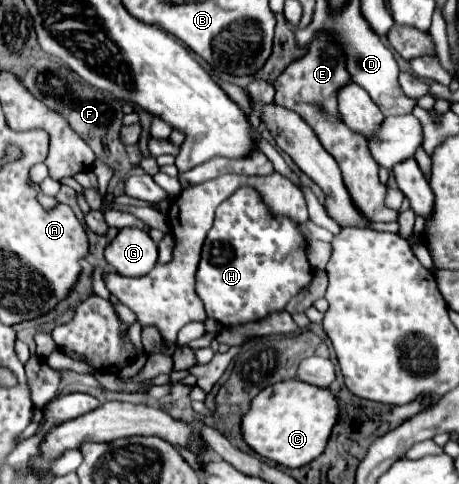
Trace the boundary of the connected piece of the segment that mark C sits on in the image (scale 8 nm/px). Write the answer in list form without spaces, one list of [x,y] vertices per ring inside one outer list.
[[[287,380],[263,388],[241,418],[241,436],[259,456],[285,468],[301,468],[315,460],[327,446],[337,420],[337,400],[327,388],[315,388],[299,380]]]

